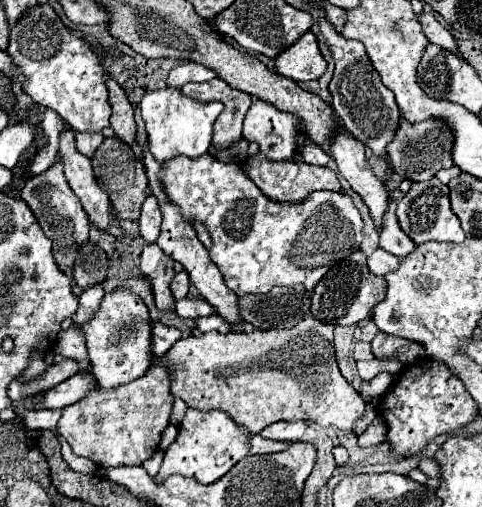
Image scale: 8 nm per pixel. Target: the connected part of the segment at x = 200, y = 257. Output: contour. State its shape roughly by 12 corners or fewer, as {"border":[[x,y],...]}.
{"border":[[143,147],[163,211],[159,245],[183,265],[217,315],[241,331],[237,295],[225,285],[193,225],[161,191],[163,163]]}

